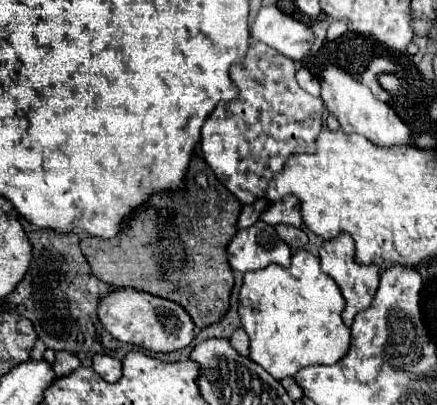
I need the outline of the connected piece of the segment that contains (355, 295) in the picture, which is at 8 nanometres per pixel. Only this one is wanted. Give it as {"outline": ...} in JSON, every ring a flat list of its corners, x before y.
{"outline":[[341,234,339,238,333,238,331,242,323,242,321,250,319,250,319,258,321,258,321,270,325,274,329,274,337,286,341,288,341,294,345,298,345,310,343,310,343,320,347,326,351,326,351,322,355,320,355,316,361,310,367,310,375,298,375,292,379,288,379,266,357,266,353,262,355,256,355,246,353,246,353,238,349,234]]}

